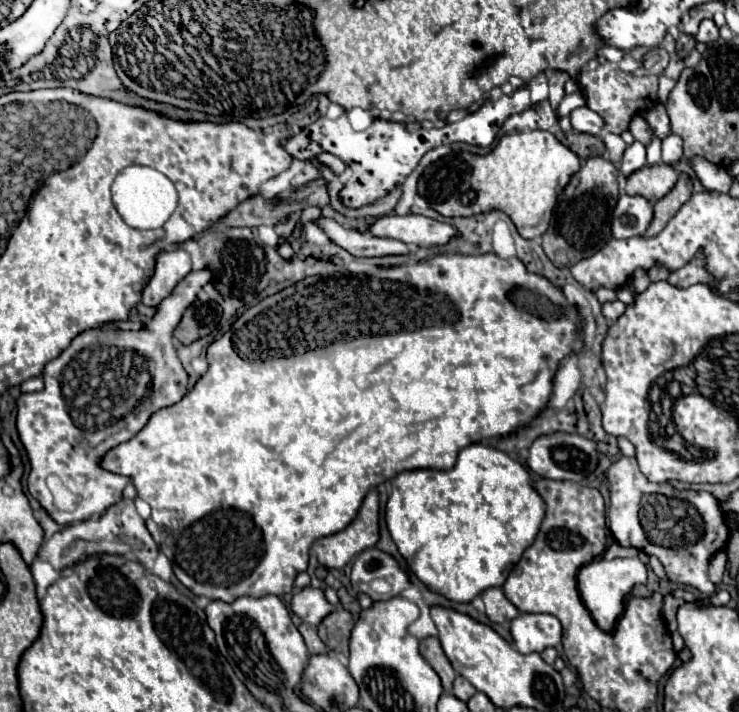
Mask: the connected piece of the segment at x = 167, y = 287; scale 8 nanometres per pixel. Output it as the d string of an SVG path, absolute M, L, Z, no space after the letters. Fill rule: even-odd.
M184 248L164 250L156 256L156 270L148 286L142 292L142 302L146 306L158 306L174 286L192 272L192 258Z

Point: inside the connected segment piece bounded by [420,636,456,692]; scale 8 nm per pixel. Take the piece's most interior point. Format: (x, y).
(430, 647)

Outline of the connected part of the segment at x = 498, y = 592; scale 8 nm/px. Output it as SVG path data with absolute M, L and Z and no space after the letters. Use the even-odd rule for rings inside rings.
M486 588L482 592L482 600L486 604L486 614L492 622L502 624L502 622L508 622L520 614L518 608L504 596L502 588Z

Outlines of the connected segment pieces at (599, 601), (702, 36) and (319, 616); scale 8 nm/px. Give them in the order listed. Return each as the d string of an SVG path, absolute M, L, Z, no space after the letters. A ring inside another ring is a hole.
M614 558L614 560L594 560L580 568L578 572L578 592L592 618L602 630L612 630L616 618L624 610L624 598L630 594L634 584L646 584L646 566L638 558Z
M702 20L700 22L700 30L696 34L696 40L698 42L714 42L718 40L718 26L714 24L714 20Z
M304 588L292 598L292 610L310 626L318 626L332 612L332 608L334 606L326 600L320 588Z

